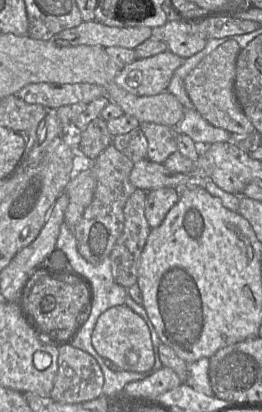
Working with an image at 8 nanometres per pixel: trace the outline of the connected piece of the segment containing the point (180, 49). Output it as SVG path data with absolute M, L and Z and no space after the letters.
M174 18L163 26L153 28L151 39L166 43L167 50L183 59L201 51L208 41L192 33L191 25L180 23Z

